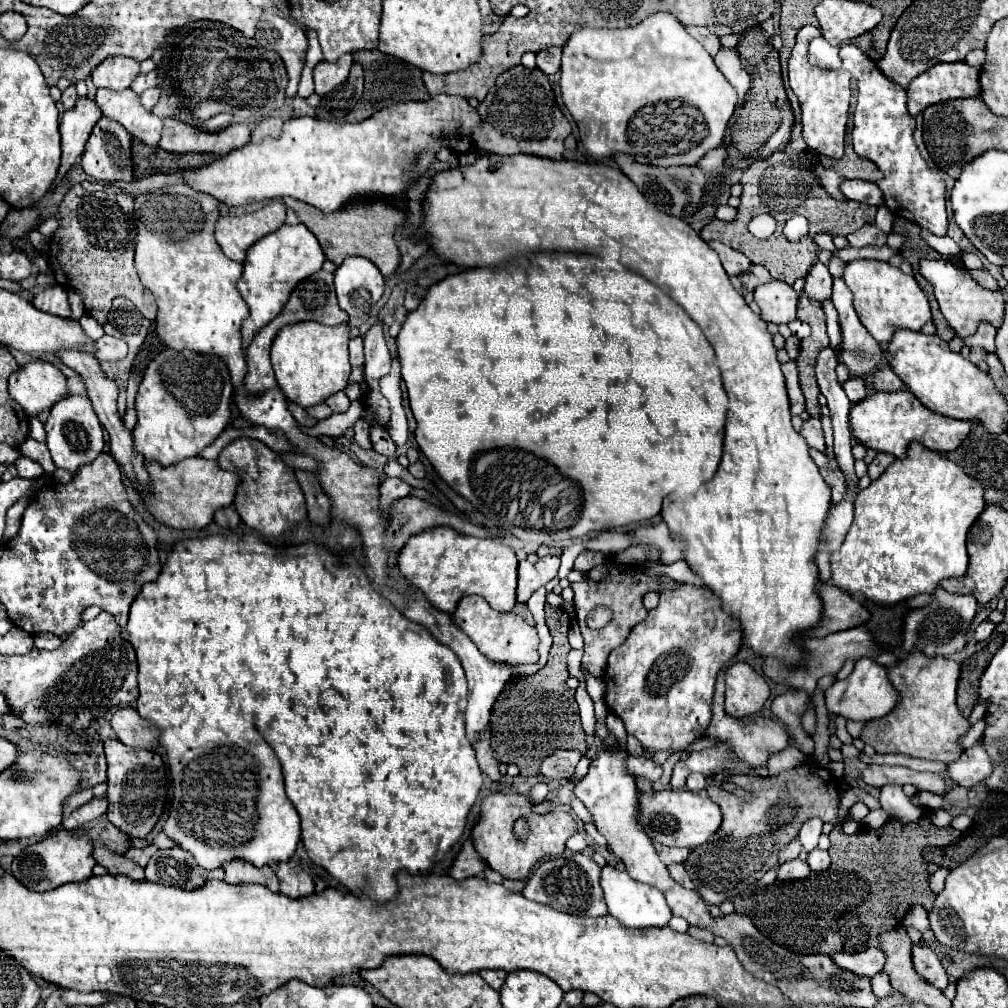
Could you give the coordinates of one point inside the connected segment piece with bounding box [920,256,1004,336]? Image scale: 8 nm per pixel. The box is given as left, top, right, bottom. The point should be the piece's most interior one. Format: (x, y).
(964, 303)

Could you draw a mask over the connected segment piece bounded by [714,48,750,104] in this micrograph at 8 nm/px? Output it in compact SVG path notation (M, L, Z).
M720 48L718 54L714 56L714 62L716 62L718 70L728 80L732 80L732 84L734 84L734 88L738 92L738 104L742 104L746 94L748 94L748 90L750 90L750 76L744 70L738 52L734 48Z

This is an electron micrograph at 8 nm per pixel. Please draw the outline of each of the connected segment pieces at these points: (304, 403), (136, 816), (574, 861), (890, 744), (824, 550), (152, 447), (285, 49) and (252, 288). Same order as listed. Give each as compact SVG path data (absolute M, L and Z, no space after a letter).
M302 320L298 324L286 324L278 330L272 342L272 366L280 390L290 402L302 408L322 404L328 396L348 386L350 362L348 362L348 322L340 326L324 326L314 320Z
M116 738L104 740L108 760L108 820L130 838L146 838L156 826L168 800L168 772L158 752L128 748Z
M572 854L568 858L554 858L542 862L528 878L522 894L528 900L550 906L558 912L576 916L606 916L606 904L600 888L600 866L588 854Z
M920 652L908 654L906 658L898 660L894 666L888 666L888 680L894 686L894 690L898 692L900 700L884 718L870 720L868 726L862 728L860 740L864 744L874 746L874 750L880 754L908 754L914 758L926 758L926 760L944 762L944 764L958 760L962 754L962 748L958 746L958 738L962 734L966 734L970 728L968 720L960 714L960 710L956 706L958 676L960 676L960 664L958 662L954 662L950 658L928 658Z
M846 494L844 500L840 504L836 504L830 512L832 516L826 520L824 524L824 532L820 536L820 544L818 544L818 552L816 552L816 566L818 566L818 578L820 582L830 580L832 572L830 572L830 554L840 548L840 544L846 538L846 532L852 524L852 516L854 516L854 506L852 506L852 494Z
M166 348L148 364L136 394L138 422L132 434L138 452L162 466L196 456L228 426L232 394L234 386L224 360L192 350L176 352Z
M264 10L258 24L256 24L256 34L254 40L262 44L268 50L274 50L282 56L286 70L288 70L288 88L286 96L292 98L296 96L300 74L306 62L306 50L308 50L308 38L304 30L298 24L288 22L286 18Z
M284 224L276 232L270 232L260 242L256 242L248 248L246 260L244 260L244 274L236 284L244 302L250 308L250 314L242 322L242 330L240 330L244 350L250 346L256 332L282 312L282 308L288 302L288 296L296 288L296 284L300 280L308 278L310 274L318 272L322 268L324 260L326 260L326 256L322 252L318 240L302 224L296 224L296 226Z

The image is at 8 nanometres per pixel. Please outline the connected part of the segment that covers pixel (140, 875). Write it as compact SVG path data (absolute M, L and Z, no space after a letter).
M96 848L94 850L94 858L100 866L104 866L110 874L126 874L134 880L144 880L144 868L138 866L136 862L128 860L122 854L116 854L108 848Z

